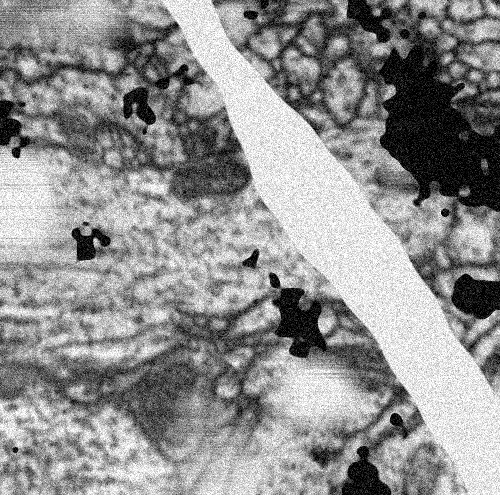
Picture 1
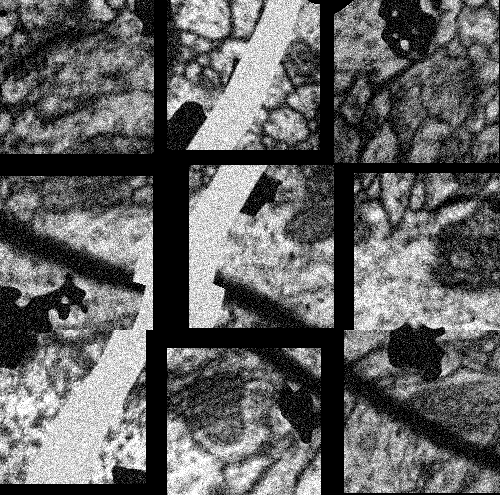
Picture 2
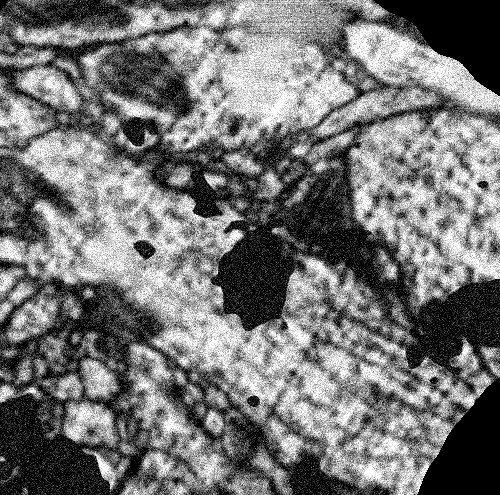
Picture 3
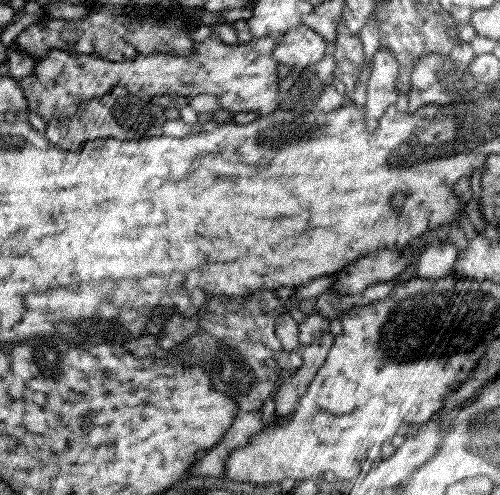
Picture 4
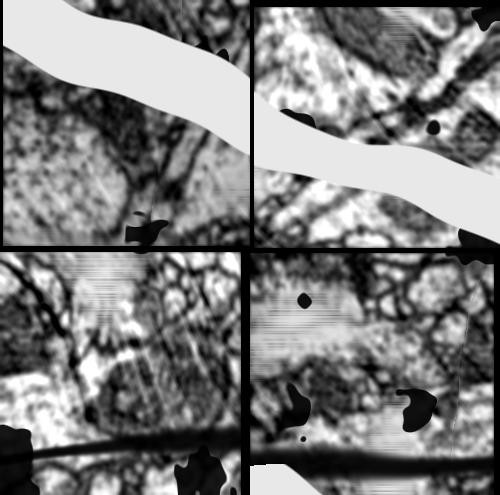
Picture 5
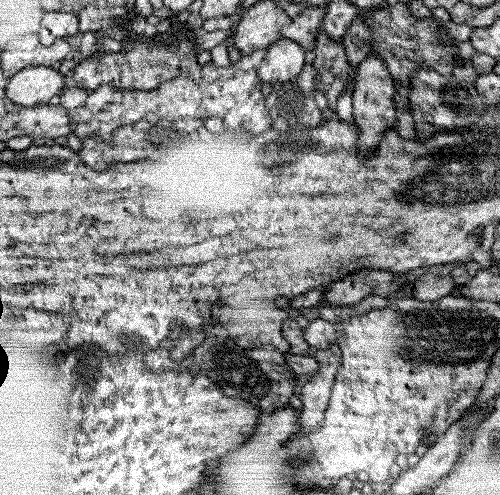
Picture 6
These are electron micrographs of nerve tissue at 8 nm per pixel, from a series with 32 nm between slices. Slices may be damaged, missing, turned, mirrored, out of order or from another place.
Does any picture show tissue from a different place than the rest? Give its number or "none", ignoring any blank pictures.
none

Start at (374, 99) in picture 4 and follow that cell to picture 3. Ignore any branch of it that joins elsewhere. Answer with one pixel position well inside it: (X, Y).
(33, 317)

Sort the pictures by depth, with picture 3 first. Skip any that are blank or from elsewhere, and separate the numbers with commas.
3, 1, 2, 5, 6, 4

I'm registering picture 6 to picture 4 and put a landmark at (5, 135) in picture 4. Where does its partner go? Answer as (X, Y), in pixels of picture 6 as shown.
(38, 157)

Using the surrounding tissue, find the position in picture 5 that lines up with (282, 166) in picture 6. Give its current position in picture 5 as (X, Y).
(470, 384)

